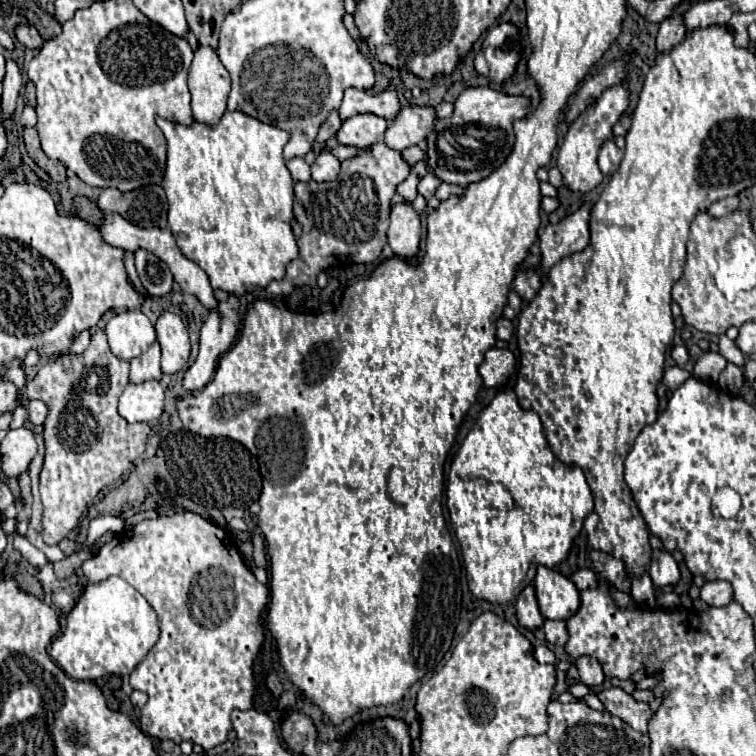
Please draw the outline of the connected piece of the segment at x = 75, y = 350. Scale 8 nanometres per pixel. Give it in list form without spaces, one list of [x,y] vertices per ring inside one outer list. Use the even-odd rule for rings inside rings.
[[[85,330],[85,332],[81,332],[75,340],[73,340],[73,344],[71,344],[71,348],[65,352],[67,356],[71,356],[71,354],[83,354],[85,352],[85,348],[89,346],[89,340],[91,340],[91,334],[89,334],[89,330]]]

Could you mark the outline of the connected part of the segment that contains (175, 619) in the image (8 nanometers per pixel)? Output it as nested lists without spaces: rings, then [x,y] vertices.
[[[175,512],[171,516],[162,514],[159,518],[155,518],[155,520],[143,520],[137,526],[133,526],[131,530],[123,532],[119,536],[119,542],[117,542],[117,538],[107,542],[97,552],[97,556],[93,556],[87,562],[83,562],[81,570],[83,570],[85,578],[89,582],[93,582],[93,584],[99,584],[99,582],[107,580],[109,576],[119,576],[119,578],[127,580],[153,606],[153,610],[155,610],[155,614],[159,618],[161,636],[159,636],[157,644],[149,650],[145,660],[141,660],[141,664],[137,664],[137,668],[129,674],[129,684],[135,690],[141,690],[141,692],[145,692],[149,696],[149,702],[143,706],[141,718],[139,718],[141,730],[147,736],[153,736],[153,738],[159,738],[159,740],[173,740],[175,744],[181,744],[183,740],[189,740],[191,744],[199,744],[205,750],[211,750],[213,746],[223,744],[227,740],[229,730],[231,730],[231,718],[229,718],[231,712],[235,708],[237,710],[249,710],[253,706],[253,690],[255,690],[255,684],[253,684],[253,660],[259,654],[259,648],[263,644],[263,624],[261,624],[261,618],[263,618],[263,612],[265,612],[267,600],[269,600],[269,588],[259,584],[257,578],[253,576],[253,572],[245,566],[245,562],[243,562],[235,542],[229,540],[227,534],[219,526],[211,524],[209,520],[201,518],[199,514],[193,514],[193,512]]]

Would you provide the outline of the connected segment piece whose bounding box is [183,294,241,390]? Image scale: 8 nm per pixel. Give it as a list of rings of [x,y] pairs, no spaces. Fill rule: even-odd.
[[[229,294],[227,300],[219,302],[217,308],[209,312],[209,318],[201,328],[199,356],[185,374],[185,390],[203,388],[213,378],[221,354],[225,354],[237,340],[239,324],[239,298],[235,294]]]

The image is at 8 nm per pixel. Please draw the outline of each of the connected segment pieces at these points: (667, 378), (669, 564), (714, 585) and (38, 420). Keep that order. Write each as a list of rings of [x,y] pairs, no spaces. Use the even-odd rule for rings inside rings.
[[[673,366],[669,370],[665,370],[665,376],[663,376],[663,384],[669,388],[669,390],[677,390],[691,374],[685,370],[685,368],[679,368],[679,366]]]
[[[655,548],[651,552],[649,576],[653,580],[653,586],[657,586],[657,588],[671,586],[671,584],[677,584],[677,580],[679,580],[679,566],[667,550]]]
[[[725,580],[707,582],[701,588],[701,600],[705,600],[709,606],[727,606],[733,600],[733,588]]]
[[[31,400],[27,408],[29,408],[29,422],[31,424],[43,424],[45,422],[49,410],[41,400]]]

